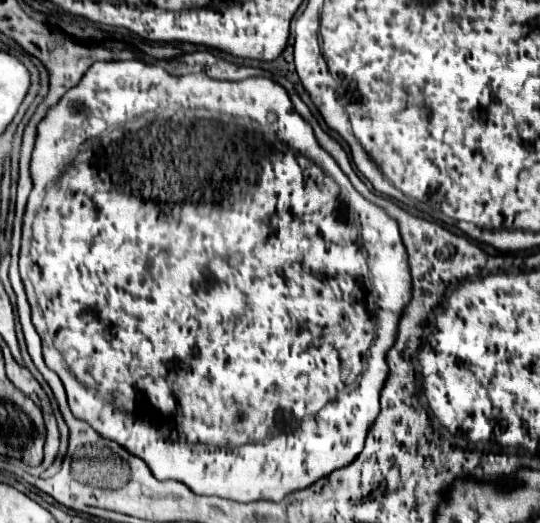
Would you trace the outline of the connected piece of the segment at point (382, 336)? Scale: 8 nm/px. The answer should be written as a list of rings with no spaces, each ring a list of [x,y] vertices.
[[[140,59],[98,61],[90,67],[88,75],[84,75],[84,79],[76,87],[72,87],[72,91],[68,91],[56,107],[48,111],[48,117],[40,121],[30,171],[36,191],[44,191],[44,195],[48,191],[48,195],[44,197],[40,211],[32,215],[32,227],[24,227],[20,277],[32,305],[32,323],[42,337],[44,361],[64,383],[68,403],[76,419],[90,423],[104,439],[116,441],[140,459],[148,461],[148,467],[152,475],[156,475],[156,479],[174,479],[190,487],[194,493],[236,499],[242,503],[258,499],[282,501],[294,489],[304,489],[312,485],[314,479],[346,467],[358,457],[364,447],[366,431],[380,411],[380,387],[384,385],[384,379],[388,375],[384,355],[394,343],[400,313],[412,297],[406,247],[402,243],[396,219],[384,213],[382,207],[366,201],[352,187],[334,157],[320,147],[310,123],[300,117],[280,83],[268,77],[218,81],[204,73],[188,73],[178,77],[170,75],[160,65],[148,65]]]

